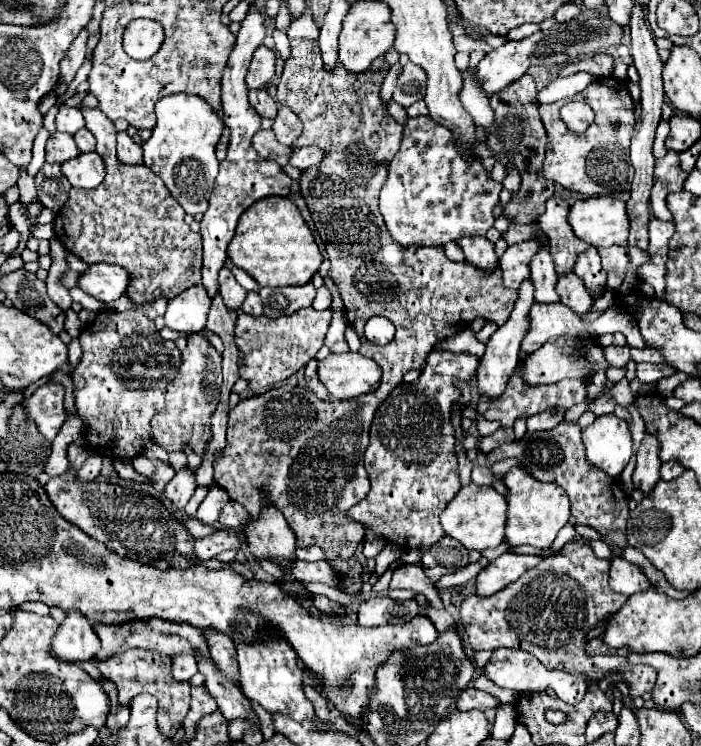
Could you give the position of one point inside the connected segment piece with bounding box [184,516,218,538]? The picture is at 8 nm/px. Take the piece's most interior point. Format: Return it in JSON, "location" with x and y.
{"location":[193,525]}

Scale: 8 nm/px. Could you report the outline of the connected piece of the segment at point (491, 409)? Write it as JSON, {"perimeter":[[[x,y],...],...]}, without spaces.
{"perimeter":[[[514,372],[514,376],[508,380],[508,386],[506,386],[504,394],[500,396],[500,400],[494,400],[494,402],[480,400],[478,402],[478,414],[482,414],[486,420],[498,420],[502,426],[512,426],[514,420],[520,416],[530,418],[550,406],[570,408],[570,406],[580,404],[582,400],[586,400],[586,384],[580,380],[562,380],[556,384],[544,384],[544,386],[532,388],[532,386],[524,384],[524,380],[520,380],[520,376],[516,376],[516,372]]]}

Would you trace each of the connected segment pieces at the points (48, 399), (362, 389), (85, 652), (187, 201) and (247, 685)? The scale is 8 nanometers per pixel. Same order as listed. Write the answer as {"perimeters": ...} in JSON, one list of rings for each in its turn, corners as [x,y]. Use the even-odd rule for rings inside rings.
{"perimeters":[[[[46,382],[22,402],[28,420],[32,420],[38,426],[40,434],[48,442],[56,438],[62,424],[66,422],[62,400],[64,400],[64,386],[56,382]]],[[[330,354],[318,362],[318,380],[336,400],[350,400],[372,392],[380,384],[376,362],[358,354]]],[[[66,612],[66,620],[58,628],[52,642],[52,652],[62,662],[90,662],[100,650],[100,640],[92,624],[78,612]]],[[[172,94],[164,100],[158,100],[156,116],[158,120],[152,136],[142,144],[144,164],[162,178],[172,198],[176,198],[188,214],[204,214],[214,188],[214,178],[218,174],[214,148],[224,122],[212,108],[208,108],[208,104],[204,104],[204,100],[188,94]]],[[[234,640],[240,664],[240,688],[246,698],[258,702],[270,714],[286,714],[296,722],[314,720],[314,706],[302,692],[302,668],[296,652],[282,640],[264,640],[264,644],[240,644]]]]}

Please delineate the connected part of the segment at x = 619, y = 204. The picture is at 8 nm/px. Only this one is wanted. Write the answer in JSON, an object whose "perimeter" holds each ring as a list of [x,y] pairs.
{"perimeter":[[[598,196],[598,198],[586,198],[586,200],[578,200],[576,204],[570,206],[568,212],[568,222],[574,230],[574,234],[600,248],[600,246],[626,246],[626,238],[628,238],[628,214],[626,214],[626,202],[624,200],[616,200],[616,198],[608,198],[608,196]]]}

